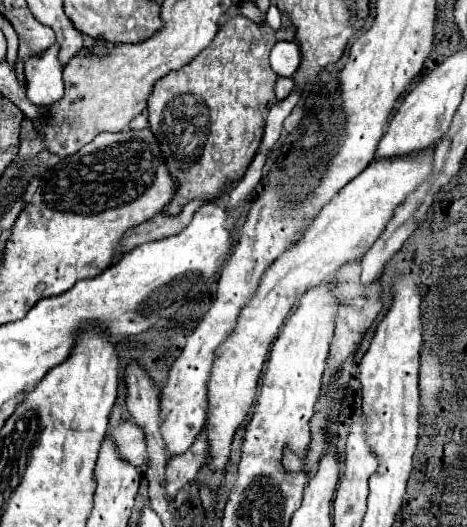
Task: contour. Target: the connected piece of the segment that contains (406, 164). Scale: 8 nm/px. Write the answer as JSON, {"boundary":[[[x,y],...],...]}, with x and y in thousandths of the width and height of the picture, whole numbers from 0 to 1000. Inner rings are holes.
{"boundary":[[[931,277],[889,288],[880,296],[850,300],[807,300],[799,304],[764,338],[756,338],[670,417],[645,455],[615,474],[585,505],[563,520],[550,558],[516,588],[503,630],[482,653],[469,657],[460,672],[460,691],[448,721],[448,873],[422,899],[422,918],[448,918],[465,926],[478,915],[478,888],[490,873],[490,846],[503,816],[525,797],[555,729],[555,710],[576,672],[580,649],[593,641],[597,619],[615,603],[636,562],[653,558],[662,546],[713,524],[713,516],[756,493],[773,493],[777,482],[816,448],[842,402],[872,368],[893,361],[901,345],[919,342],[927,330],[927,292]]]}

